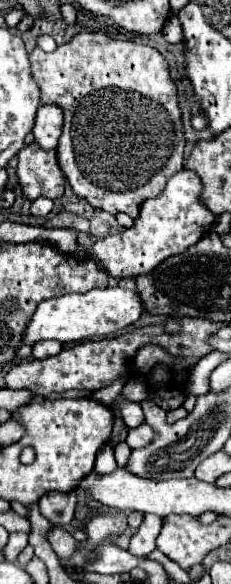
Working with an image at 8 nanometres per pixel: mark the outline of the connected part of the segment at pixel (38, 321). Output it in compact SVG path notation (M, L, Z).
M104 287L104 289L92 289L88 293L70 293L58 299L48 299L38 305L32 321L28 323L28 329L24 333L24 341L34 345L42 339L56 339L62 343L82 341L94 335L110 335L120 329L126 329L128 325L136 323L140 315L144 313L144 303L140 301L140 293L136 293L134 287Z

